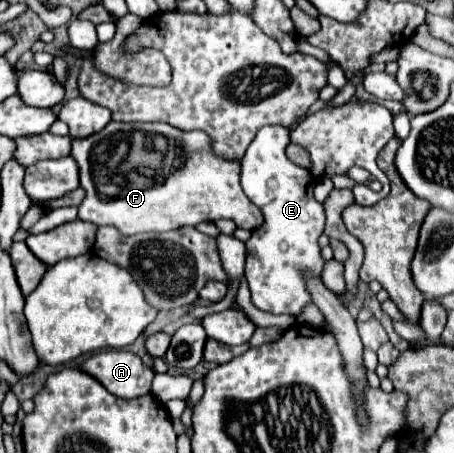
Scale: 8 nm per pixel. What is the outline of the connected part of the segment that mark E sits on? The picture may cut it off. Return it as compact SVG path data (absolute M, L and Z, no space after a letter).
M263 126L241 162L243 192L265 216L265 224L253 230L253 236L245 242L245 276L255 308L299 318L303 308L313 302L307 290L307 280L321 278L325 264L317 242L325 228L325 210L313 198L315 178L301 166L293 164L285 154L285 148L291 142L289 132L287 126Z

